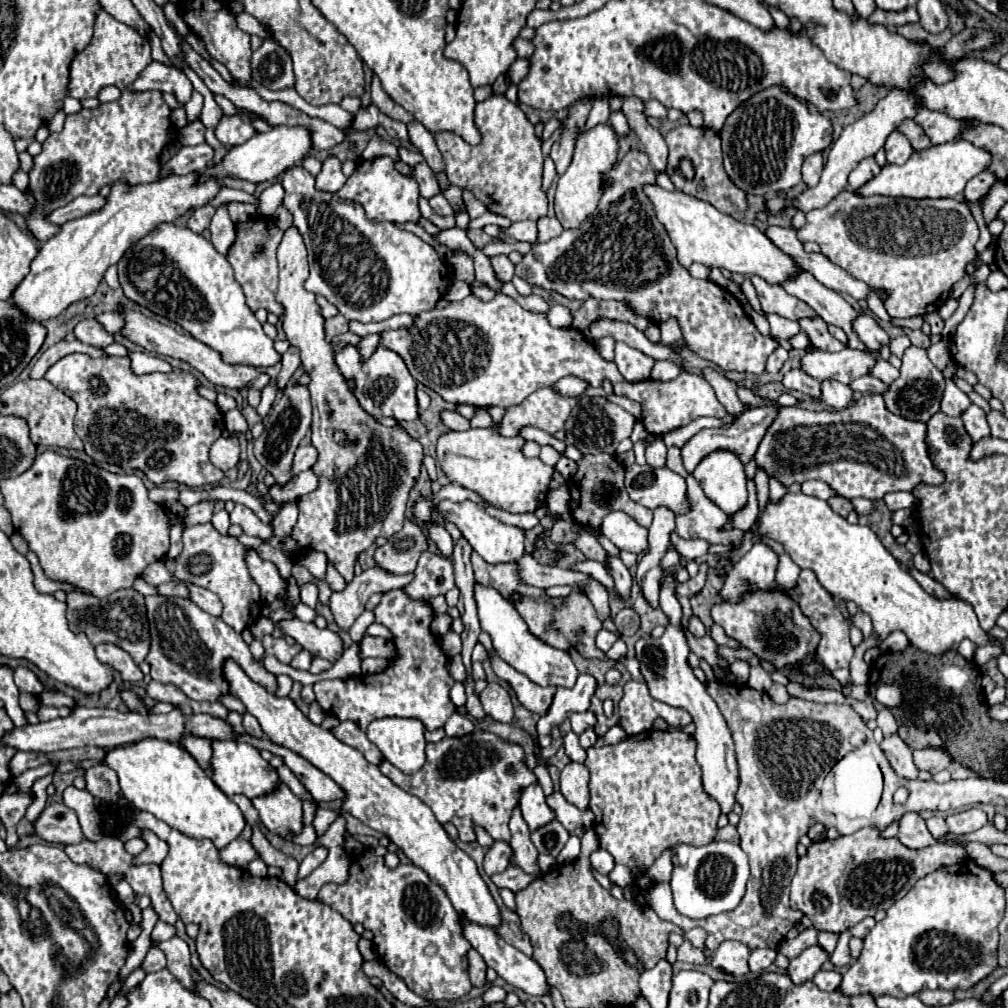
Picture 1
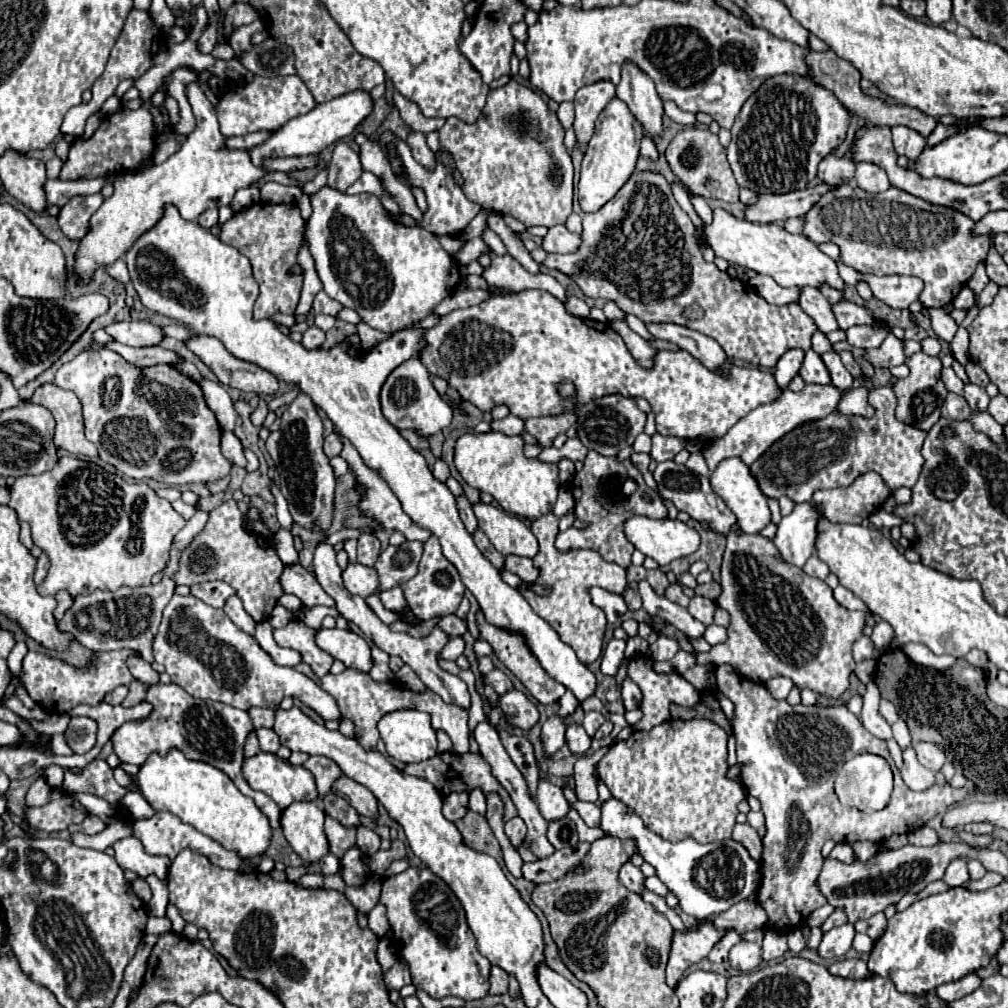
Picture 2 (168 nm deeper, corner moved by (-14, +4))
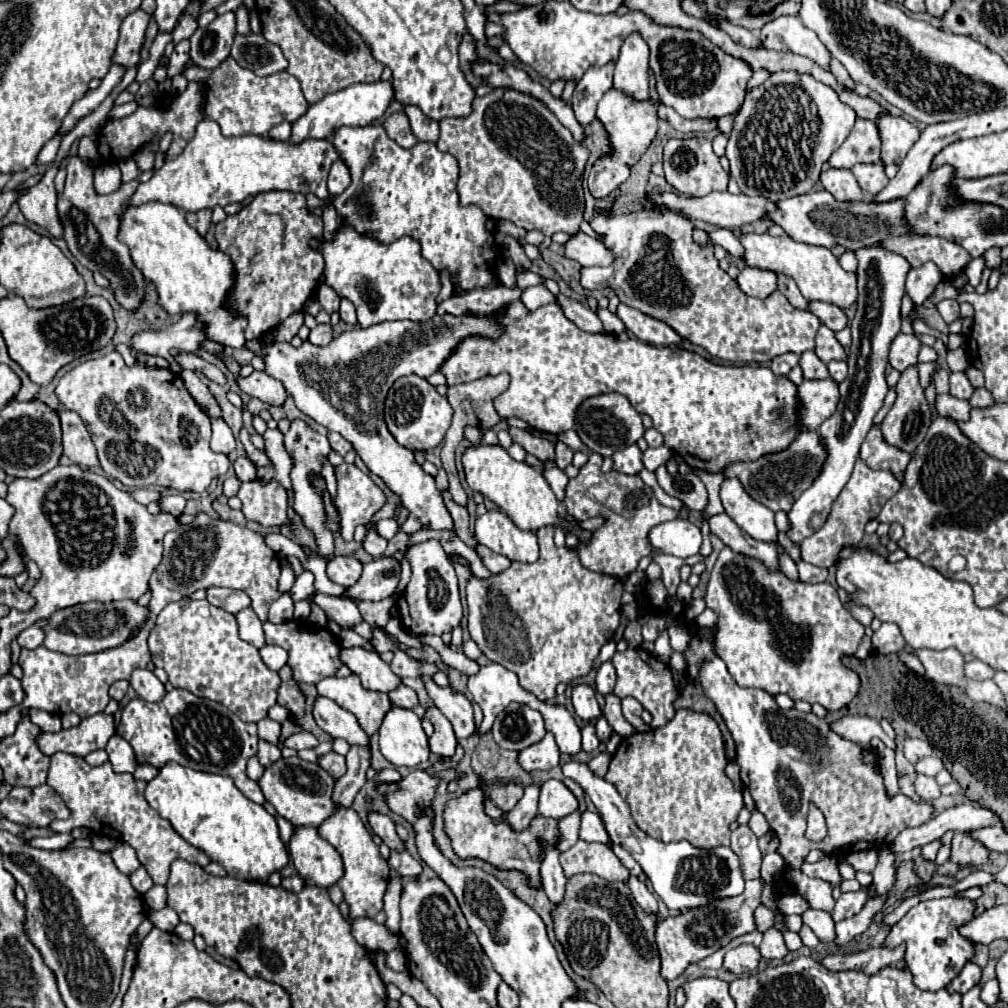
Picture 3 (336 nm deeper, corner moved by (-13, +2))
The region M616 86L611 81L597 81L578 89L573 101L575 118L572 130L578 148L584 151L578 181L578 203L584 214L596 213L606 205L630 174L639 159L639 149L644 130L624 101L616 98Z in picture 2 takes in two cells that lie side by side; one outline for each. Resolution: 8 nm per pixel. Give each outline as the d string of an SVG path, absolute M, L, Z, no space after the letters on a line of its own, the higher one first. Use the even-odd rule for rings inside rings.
M597 81L578 89L573 101L575 118L572 130L575 131L580 151L586 151L595 130L595 122L604 107L616 98L616 86L611 81Z
M614 98L600 113L595 122L595 130L584 152L581 162L580 181L578 181L578 203L584 214L596 213L606 205L619 189L622 188L630 174L634 172L639 159L639 149L644 130L628 109L624 101Z

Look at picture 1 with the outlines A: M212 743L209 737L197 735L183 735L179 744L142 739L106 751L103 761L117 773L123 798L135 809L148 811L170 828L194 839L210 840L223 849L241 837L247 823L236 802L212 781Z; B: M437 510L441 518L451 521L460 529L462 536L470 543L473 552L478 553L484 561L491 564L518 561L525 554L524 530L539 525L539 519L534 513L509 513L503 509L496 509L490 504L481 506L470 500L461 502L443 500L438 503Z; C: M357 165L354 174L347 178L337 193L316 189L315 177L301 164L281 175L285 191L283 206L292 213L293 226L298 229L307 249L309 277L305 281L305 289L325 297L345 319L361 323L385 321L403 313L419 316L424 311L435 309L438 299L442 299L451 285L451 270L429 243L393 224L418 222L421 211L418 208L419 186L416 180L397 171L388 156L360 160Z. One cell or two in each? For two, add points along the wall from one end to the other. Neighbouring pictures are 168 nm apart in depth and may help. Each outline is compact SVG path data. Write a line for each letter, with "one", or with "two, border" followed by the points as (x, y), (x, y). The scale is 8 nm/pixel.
A: two, border (178, 744), (194, 759), (209, 773)
B: two, border (483, 506), (491, 516), (523, 530)
C: two, border (337, 193), (341, 198), (355, 200), (371, 220), (392, 222)

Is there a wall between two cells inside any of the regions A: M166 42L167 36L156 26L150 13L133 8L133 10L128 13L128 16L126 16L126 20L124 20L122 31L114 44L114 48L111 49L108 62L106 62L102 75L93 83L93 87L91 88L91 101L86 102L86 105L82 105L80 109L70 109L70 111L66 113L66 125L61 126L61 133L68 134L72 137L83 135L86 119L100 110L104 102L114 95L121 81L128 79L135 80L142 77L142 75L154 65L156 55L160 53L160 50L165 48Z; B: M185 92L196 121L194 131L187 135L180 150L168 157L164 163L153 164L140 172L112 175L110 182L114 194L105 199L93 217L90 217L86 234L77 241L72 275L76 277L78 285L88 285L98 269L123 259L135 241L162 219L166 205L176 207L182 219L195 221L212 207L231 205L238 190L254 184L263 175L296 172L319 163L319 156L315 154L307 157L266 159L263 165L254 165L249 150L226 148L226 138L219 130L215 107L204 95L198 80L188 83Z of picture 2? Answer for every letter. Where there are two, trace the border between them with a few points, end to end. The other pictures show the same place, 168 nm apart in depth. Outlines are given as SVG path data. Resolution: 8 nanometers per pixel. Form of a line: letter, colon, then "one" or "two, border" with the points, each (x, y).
A: one
B: one

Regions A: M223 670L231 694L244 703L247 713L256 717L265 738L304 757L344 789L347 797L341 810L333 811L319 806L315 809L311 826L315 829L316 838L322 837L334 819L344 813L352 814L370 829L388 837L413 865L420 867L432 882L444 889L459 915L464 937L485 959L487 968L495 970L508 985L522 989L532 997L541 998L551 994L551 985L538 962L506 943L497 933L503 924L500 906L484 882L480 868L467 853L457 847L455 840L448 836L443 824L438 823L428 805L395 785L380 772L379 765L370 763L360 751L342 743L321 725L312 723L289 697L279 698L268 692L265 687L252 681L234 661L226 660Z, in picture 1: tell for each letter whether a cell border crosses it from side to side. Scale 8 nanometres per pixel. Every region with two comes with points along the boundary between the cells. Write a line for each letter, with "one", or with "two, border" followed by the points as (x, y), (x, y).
A: two, border (460, 919), (462, 917), (470, 923), (496, 930)

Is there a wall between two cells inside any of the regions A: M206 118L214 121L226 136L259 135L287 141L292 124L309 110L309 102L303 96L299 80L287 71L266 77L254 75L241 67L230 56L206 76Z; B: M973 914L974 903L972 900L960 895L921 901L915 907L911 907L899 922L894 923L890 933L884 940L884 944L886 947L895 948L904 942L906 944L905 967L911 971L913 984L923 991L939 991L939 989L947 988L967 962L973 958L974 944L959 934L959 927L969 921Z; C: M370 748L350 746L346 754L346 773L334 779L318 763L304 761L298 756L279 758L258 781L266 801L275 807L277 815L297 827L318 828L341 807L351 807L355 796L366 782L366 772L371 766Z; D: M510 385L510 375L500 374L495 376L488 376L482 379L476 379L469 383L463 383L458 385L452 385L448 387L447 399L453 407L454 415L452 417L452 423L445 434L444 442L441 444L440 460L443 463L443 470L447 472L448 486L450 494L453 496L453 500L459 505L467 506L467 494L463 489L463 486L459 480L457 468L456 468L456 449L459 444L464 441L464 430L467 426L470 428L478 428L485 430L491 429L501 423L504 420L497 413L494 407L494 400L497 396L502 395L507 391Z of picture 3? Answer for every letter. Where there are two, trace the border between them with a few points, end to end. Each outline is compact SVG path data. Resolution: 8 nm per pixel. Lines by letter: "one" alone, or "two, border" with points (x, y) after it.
A: two, border (292, 123), (290, 121), (278, 122), (268, 131), (268, 135)
B: one
C: two, border (336, 779), (333, 783), (331, 798), (339, 808)
D: one

